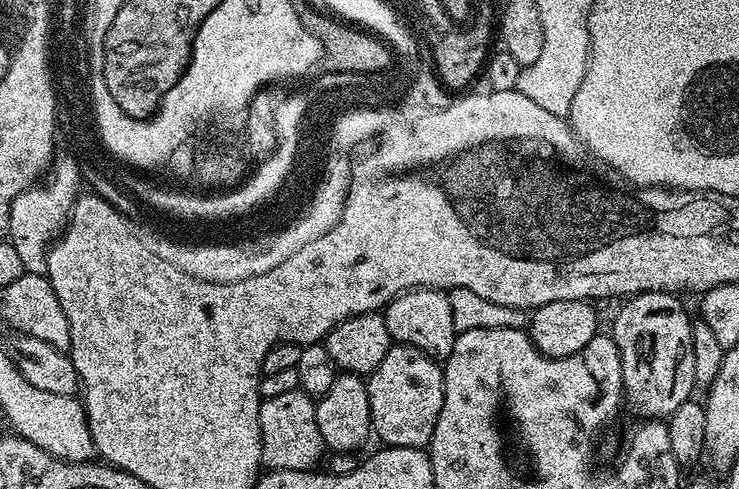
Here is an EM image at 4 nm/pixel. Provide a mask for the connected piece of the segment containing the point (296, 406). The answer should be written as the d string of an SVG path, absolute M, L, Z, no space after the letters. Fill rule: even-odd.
M300 389L263 399L259 408L261 465L268 470L278 469L309 471L313 469L326 445L318 430L316 405L313 397Z

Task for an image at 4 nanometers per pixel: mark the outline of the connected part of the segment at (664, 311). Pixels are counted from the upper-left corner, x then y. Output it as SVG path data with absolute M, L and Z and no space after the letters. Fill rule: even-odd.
M640 292L627 297L612 320L610 335L618 346L622 362L624 396L632 399L648 418L667 418L682 402L693 399L698 385L694 378L694 342L692 341L692 320L686 309L680 305L681 297L670 292Z

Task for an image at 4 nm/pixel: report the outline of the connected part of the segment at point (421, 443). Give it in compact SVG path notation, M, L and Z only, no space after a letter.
M393 343L366 380L372 432L389 448L427 449L444 401L444 370L432 357L408 344Z

